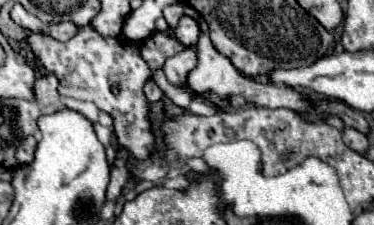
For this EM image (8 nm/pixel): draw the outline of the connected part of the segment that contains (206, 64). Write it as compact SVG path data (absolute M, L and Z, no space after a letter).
M208 30L202 32L196 50L200 50L200 54L198 54L198 66L188 74L188 88L192 92L196 92L196 94L202 94L206 100L214 102L216 106L230 110L230 108L238 108L238 106L250 102L254 106L264 106L264 108L290 108L290 110L296 110L300 114L312 112L312 100L308 100L304 94L296 92L294 88L274 86L274 84L260 84L260 82L254 82L254 80L242 76L232 66L232 62L226 56L222 56L212 46Z

